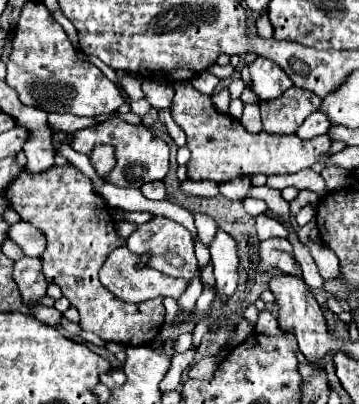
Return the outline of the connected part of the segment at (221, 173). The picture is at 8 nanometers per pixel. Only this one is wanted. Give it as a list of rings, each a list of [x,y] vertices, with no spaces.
[[[176,82],[174,90],[176,90],[176,96],[174,96],[174,102],[170,106],[170,114],[172,114],[174,122],[186,132],[186,138],[188,138],[186,146],[192,150],[192,158],[186,166],[190,180],[212,180],[212,182],[222,184],[222,182],[228,182],[228,180],[238,178],[238,176],[254,176],[258,172],[268,174],[268,176],[270,174],[292,174],[292,172],[310,168],[316,162],[328,162],[330,144],[332,144],[328,134],[316,136],[312,140],[300,140],[296,134],[288,134],[288,136],[274,136],[274,134],[268,134],[268,132],[252,134],[238,120],[216,112],[210,96],[194,90],[190,82]]]

